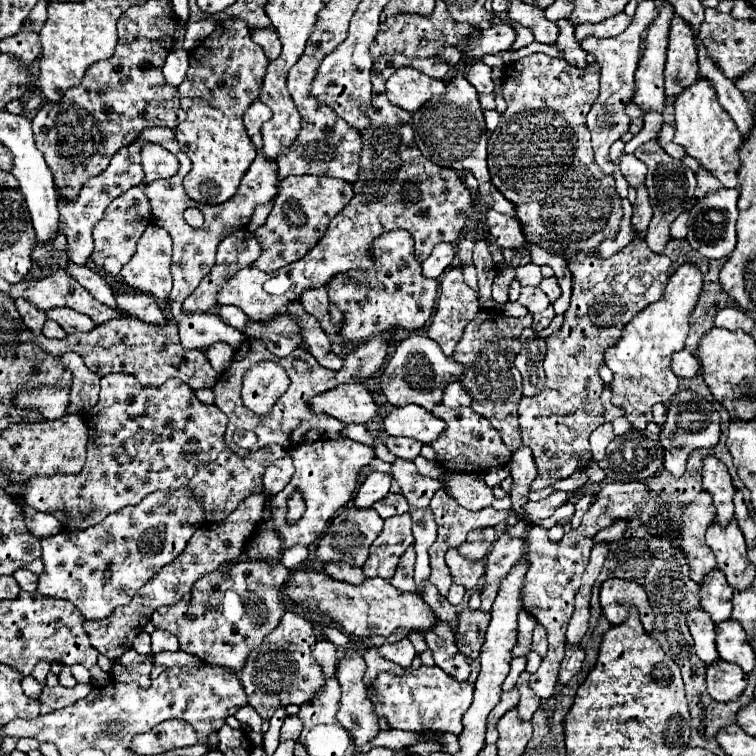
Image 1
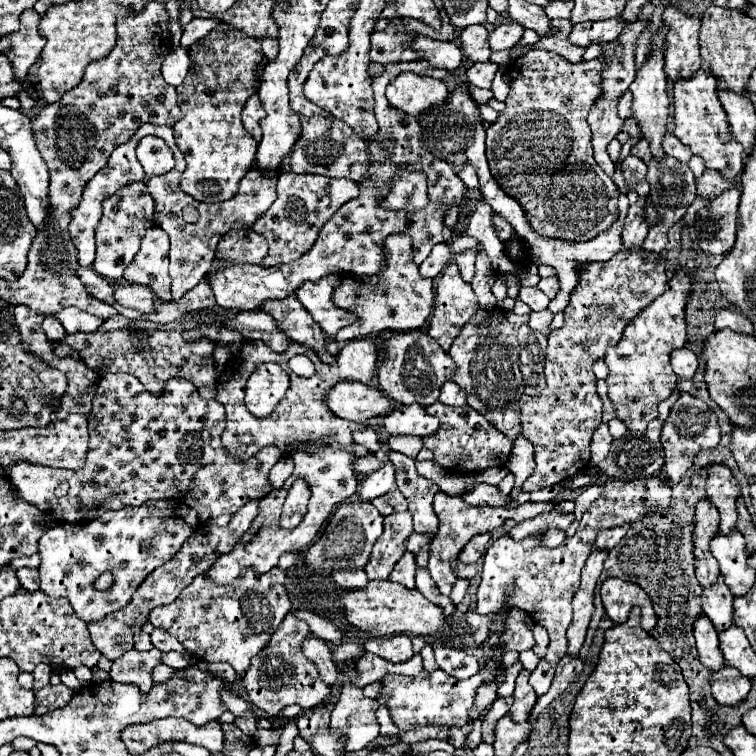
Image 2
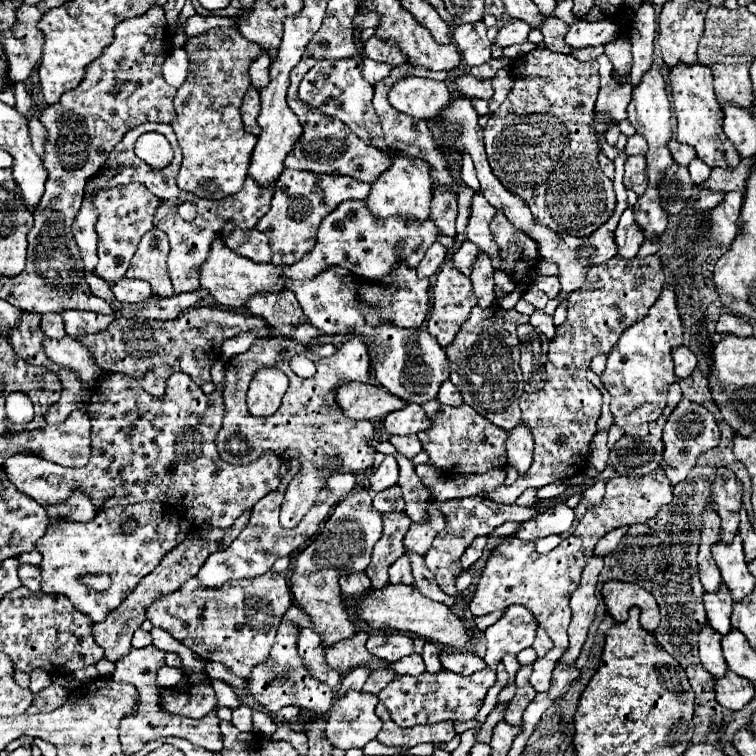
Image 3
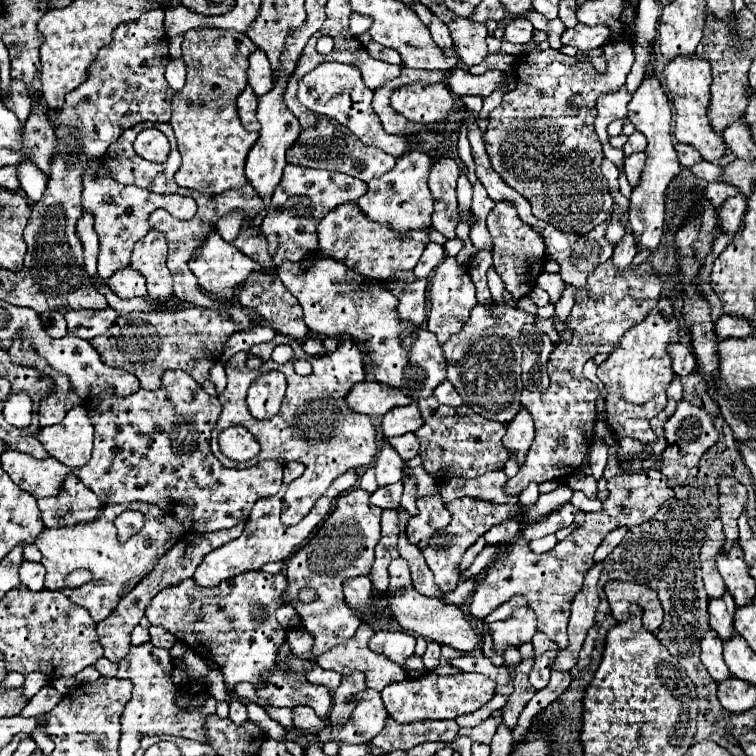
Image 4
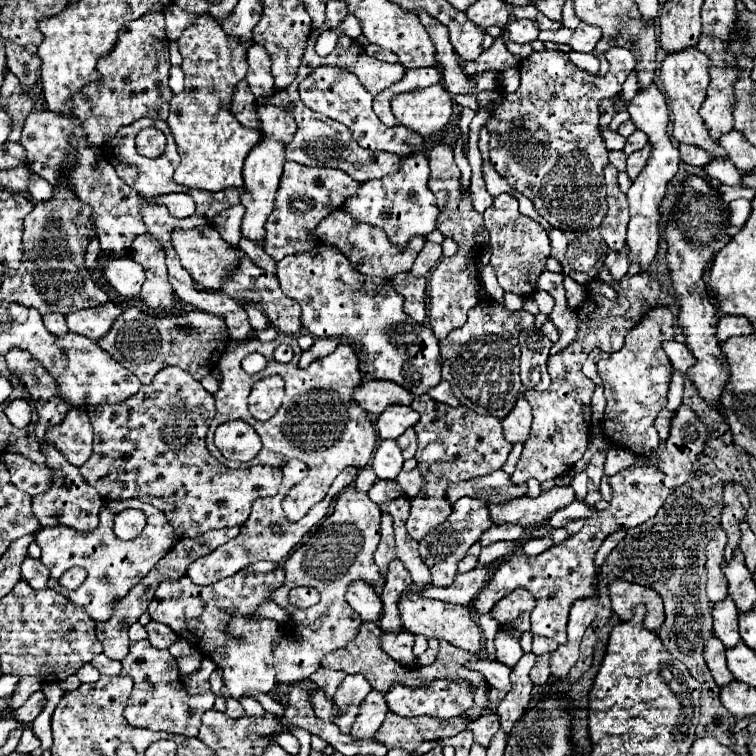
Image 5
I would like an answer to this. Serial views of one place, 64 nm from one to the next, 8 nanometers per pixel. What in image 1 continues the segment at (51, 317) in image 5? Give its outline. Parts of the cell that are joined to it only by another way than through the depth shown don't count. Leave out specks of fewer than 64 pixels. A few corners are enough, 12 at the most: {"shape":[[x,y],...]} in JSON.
{"shape":[[46,320],[42,334],[46,338],[64,338],[64,332],[56,322]]}

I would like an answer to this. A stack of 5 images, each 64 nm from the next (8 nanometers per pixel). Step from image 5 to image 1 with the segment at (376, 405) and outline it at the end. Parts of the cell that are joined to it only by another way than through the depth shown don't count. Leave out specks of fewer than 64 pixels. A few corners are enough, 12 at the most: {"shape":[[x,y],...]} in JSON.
{"shape":[[340,384],[308,406],[344,424],[366,424],[378,406],[364,384]]}

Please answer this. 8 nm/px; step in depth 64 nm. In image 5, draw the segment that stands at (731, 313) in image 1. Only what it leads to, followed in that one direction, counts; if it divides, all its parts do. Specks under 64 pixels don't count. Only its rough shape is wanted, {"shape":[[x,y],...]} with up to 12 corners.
{"shape":[[722,316],[718,340],[748,336],[754,328],[748,318]]}

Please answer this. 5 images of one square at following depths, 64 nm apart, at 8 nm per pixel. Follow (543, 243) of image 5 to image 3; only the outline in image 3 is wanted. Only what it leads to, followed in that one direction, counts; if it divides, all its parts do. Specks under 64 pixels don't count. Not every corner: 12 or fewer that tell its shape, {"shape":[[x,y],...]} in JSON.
{"shape":[[502,212],[490,228],[500,246],[502,270],[516,290],[498,306],[512,310],[536,276],[536,242]]}

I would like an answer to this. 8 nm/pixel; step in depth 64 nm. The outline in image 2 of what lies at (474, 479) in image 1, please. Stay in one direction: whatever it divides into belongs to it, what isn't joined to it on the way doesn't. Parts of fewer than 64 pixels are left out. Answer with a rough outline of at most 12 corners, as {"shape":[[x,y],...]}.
{"shape":[[476,484],[462,500],[472,506],[502,506],[512,500],[496,486]]}

